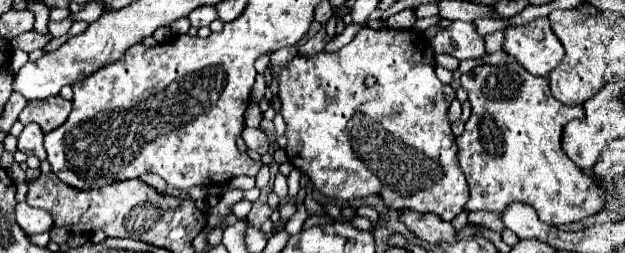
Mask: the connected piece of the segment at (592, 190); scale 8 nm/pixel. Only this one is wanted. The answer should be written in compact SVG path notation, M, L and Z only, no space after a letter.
M520 64L504 66L478 66L462 74L462 88L468 92L472 104L472 116L466 122L464 134L456 138L458 144L458 162L470 186L470 200L466 202L468 212L492 210L502 212L508 202L520 200L536 208L538 216L546 224L568 224L600 212L606 204L606 192L600 190L562 150L560 138L562 128L572 118L584 116L582 106L566 106L550 94L546 78L536 78L528 74Z

